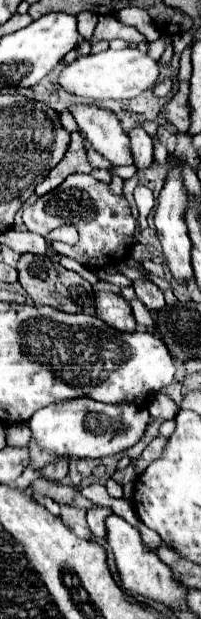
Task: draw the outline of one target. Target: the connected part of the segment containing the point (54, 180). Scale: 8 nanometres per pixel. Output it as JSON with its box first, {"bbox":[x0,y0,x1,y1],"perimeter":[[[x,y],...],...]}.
{"bbox":[36,131,94,195],"perimeter":[[[74,131],[64,159],[62,159],[62,161],[48,173],[48,177],[36,187],[36,195],[46,195],[48,191],[56,189],[56,187],[58,187],[68,175],[72,175],[72,173],[92,173],[92,169],[94,169],[94,167],[92,167],[90,161],[88,161],[82,133]]]}

